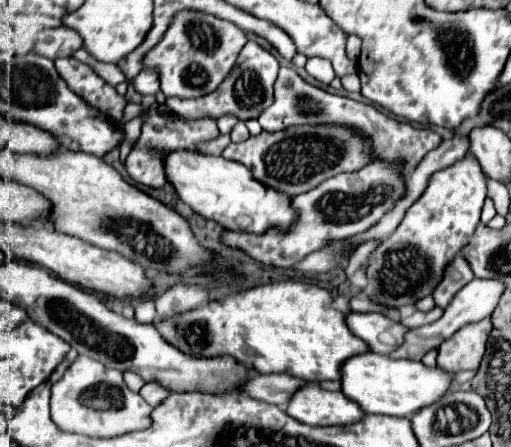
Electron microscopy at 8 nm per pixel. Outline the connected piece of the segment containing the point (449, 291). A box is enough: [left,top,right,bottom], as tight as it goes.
[433,254,473,308]

